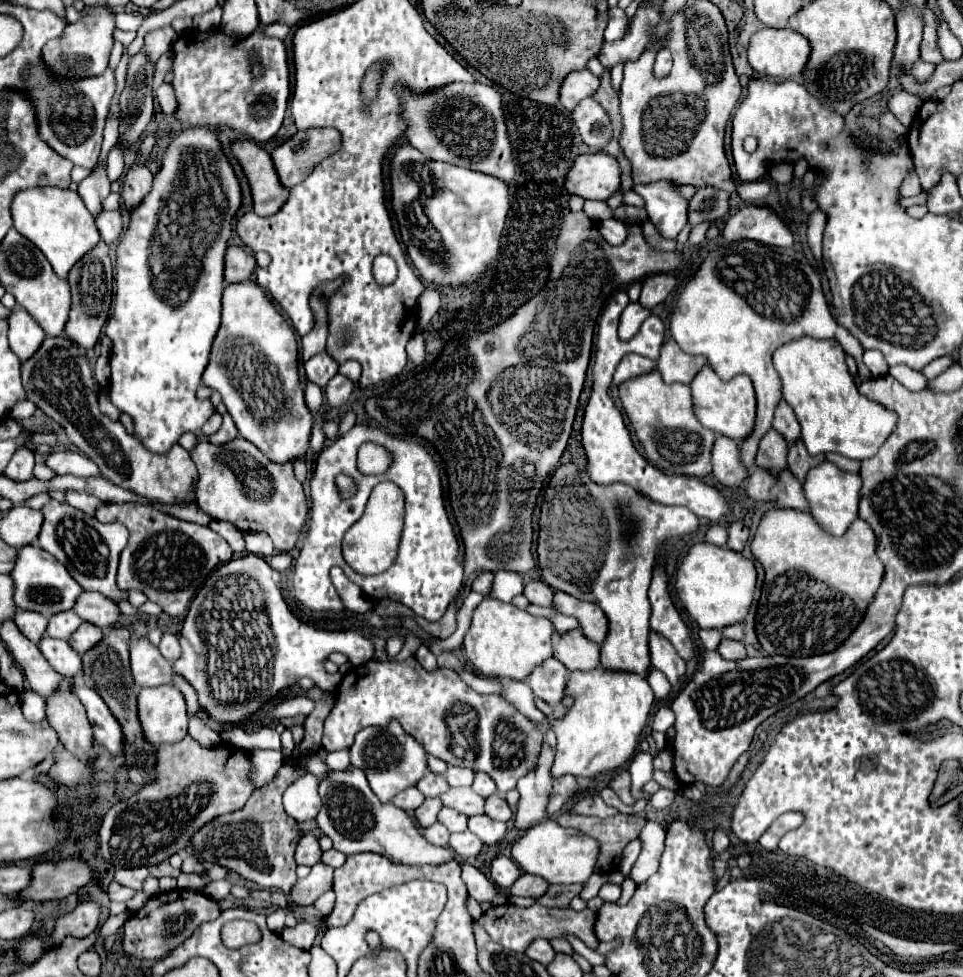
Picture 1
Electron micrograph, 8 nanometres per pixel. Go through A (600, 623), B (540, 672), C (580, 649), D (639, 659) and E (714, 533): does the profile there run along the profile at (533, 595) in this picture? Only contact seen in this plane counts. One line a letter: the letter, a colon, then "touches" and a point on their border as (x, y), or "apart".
A: touches (552, 598)
B: apart
C: apart
D: touches (546, 583)
E: apart

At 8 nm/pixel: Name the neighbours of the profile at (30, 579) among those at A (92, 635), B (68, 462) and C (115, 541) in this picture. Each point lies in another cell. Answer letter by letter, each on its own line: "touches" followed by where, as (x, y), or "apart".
A: apart
B: apart
C: touches (62, 565)

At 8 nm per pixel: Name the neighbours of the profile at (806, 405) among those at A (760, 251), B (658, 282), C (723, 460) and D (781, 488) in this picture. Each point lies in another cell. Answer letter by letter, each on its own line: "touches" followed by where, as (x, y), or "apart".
A: touches (796, 338)
B: apart
C: apart
D: apart

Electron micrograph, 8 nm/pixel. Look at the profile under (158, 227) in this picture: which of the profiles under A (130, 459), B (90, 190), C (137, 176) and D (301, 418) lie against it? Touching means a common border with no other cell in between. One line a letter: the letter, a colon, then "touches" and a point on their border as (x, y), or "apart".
A: touches (148, 449)
B: apart
C: touches (145, 197)
D: touches (216, 334)

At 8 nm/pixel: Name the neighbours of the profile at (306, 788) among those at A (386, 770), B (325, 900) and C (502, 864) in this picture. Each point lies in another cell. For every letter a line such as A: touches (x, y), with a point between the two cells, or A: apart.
A: apart
B: apart
C: apart

